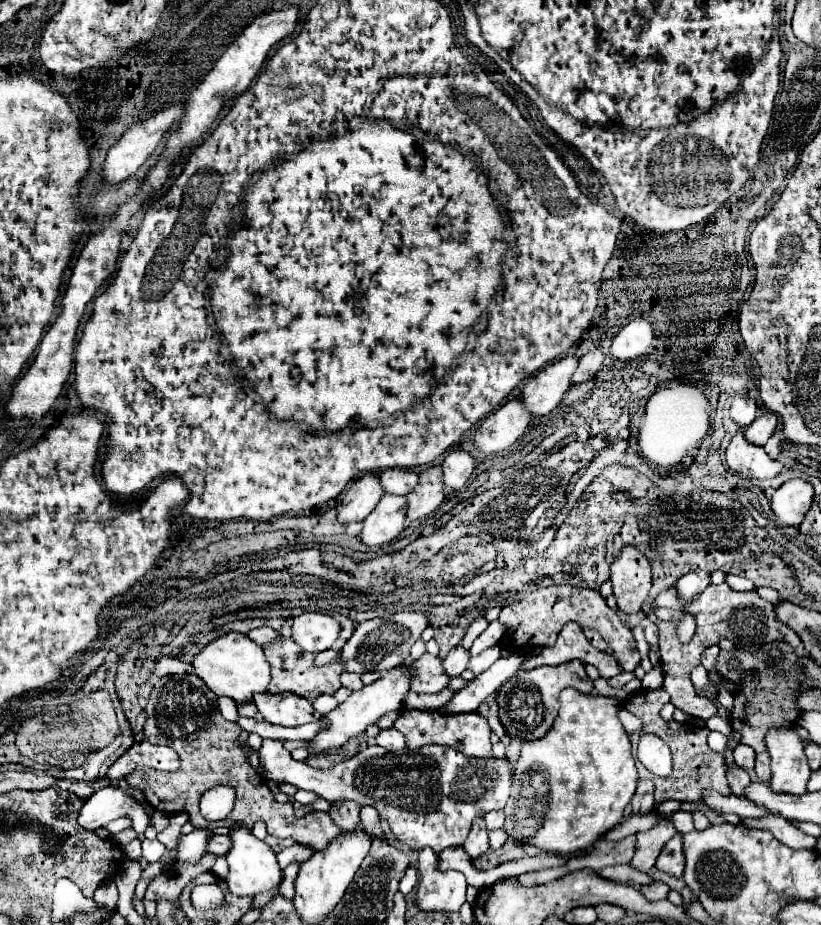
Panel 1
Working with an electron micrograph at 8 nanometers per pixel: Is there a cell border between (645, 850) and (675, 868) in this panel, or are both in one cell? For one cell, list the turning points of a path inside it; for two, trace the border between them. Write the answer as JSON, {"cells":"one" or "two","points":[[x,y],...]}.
{"cells":"two","points":[[655,866],[662,849],[677,832]]}

